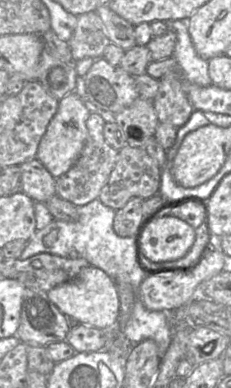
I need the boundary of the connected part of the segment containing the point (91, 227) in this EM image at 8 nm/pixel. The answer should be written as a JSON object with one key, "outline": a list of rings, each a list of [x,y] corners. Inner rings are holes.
{"outline":[[[95,199],[83,206],[77,206],[77,210],[78,219],[76,221],[66,222],[53,219],[43,229],[36,230],[18,259],[25,260],[40,253],[68,257],[71,250],[76,250],[80,257],[88,261],[89,265],[105,271],[114,282],[118,274],[127,273],[137,295],[137,289],[146,278],[146,275],[135,261],[132,237],[121,237],[114,231],[113,221],[116,210],[104,205],[99,199]],[[52,230],[58,230],[57,240],[47,247],[43,243],[43,238]]]}

